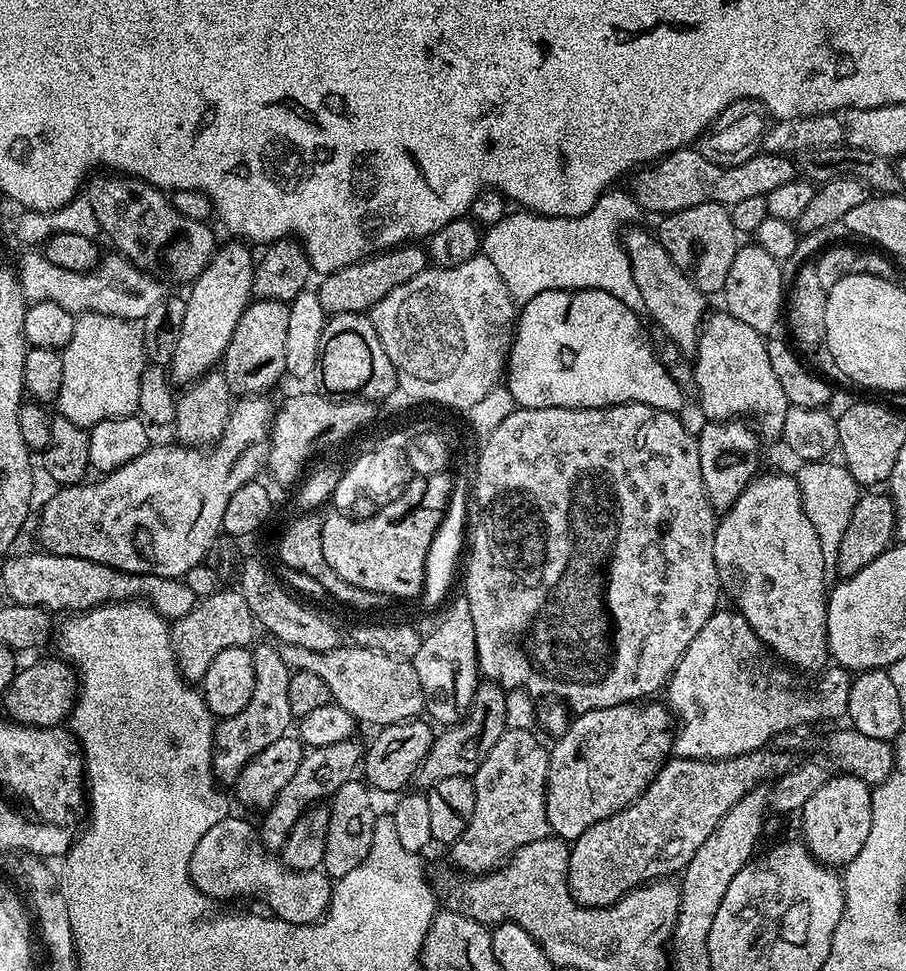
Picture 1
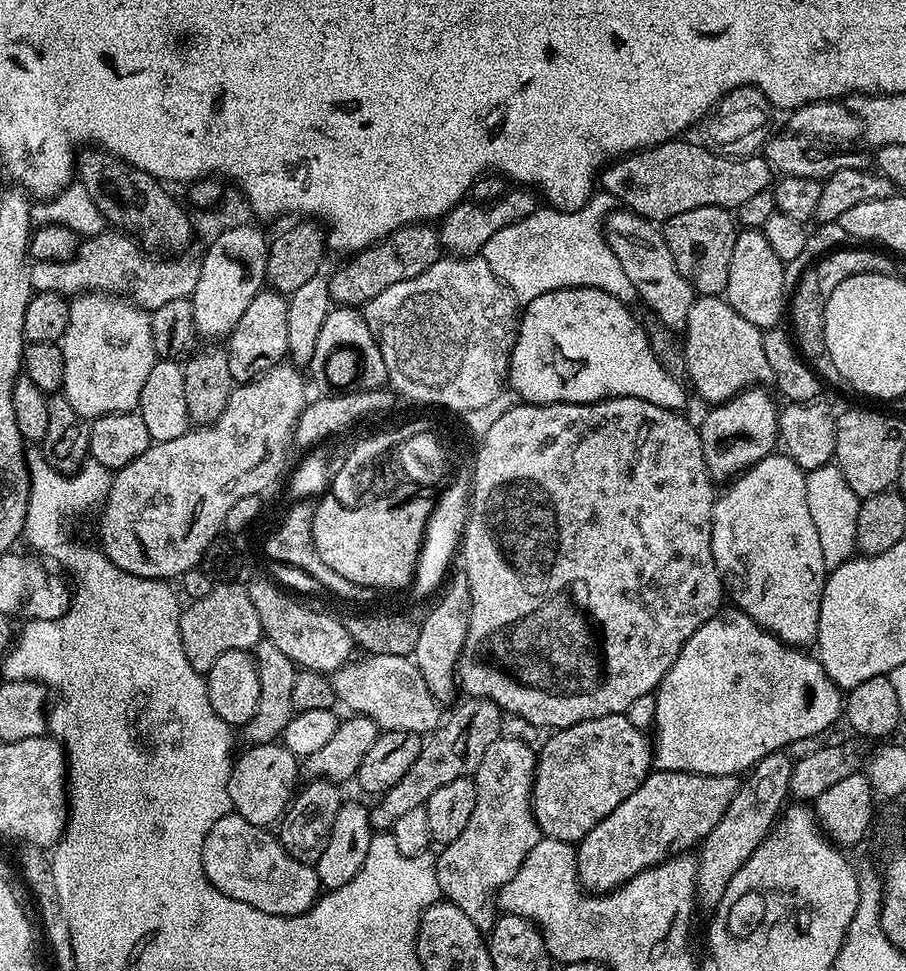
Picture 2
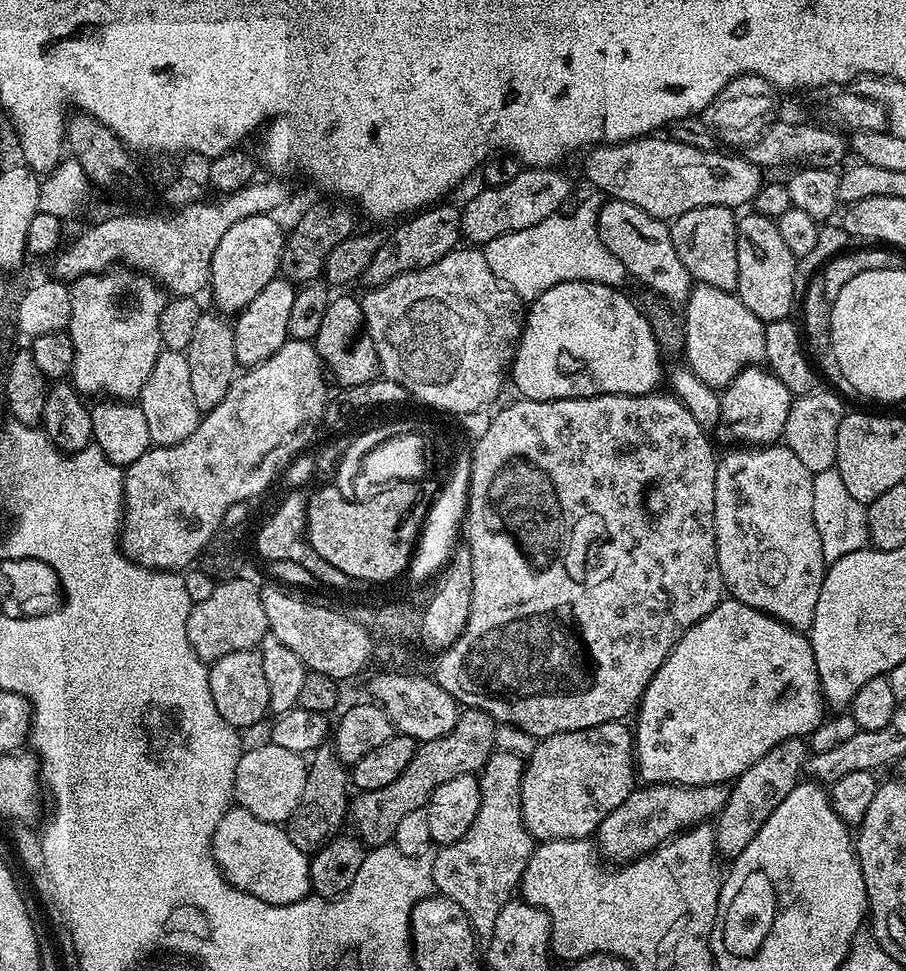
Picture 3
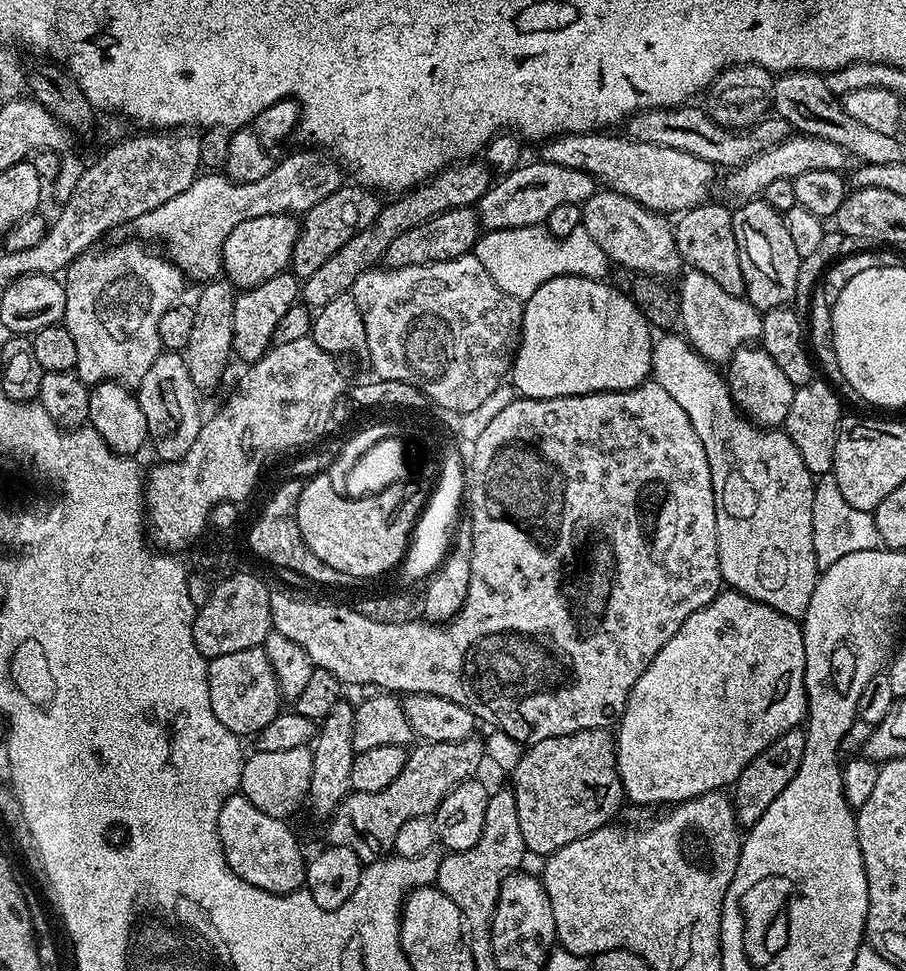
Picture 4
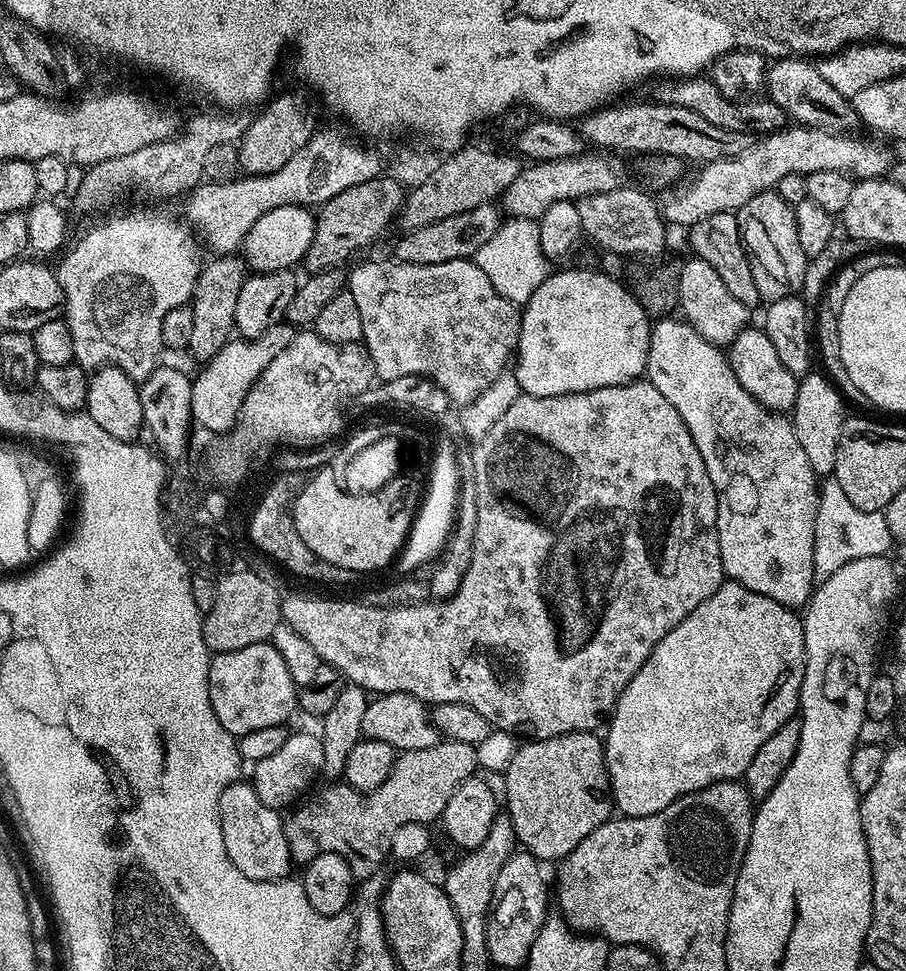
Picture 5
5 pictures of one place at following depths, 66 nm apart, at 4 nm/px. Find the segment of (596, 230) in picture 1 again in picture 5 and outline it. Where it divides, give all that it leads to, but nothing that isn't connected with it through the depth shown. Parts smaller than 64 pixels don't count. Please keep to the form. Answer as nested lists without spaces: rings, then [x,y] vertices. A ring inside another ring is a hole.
[[[505,219],[494,238],[484,243],[474,259],[482,274],[490,278],[490,286],[494,286],[502,298],[517,306],[527,304],[534,290],[538,290],[538,286],[542,286],[544,279],[550,275],[550,260],[540,249],[539,226],[534,220]]]

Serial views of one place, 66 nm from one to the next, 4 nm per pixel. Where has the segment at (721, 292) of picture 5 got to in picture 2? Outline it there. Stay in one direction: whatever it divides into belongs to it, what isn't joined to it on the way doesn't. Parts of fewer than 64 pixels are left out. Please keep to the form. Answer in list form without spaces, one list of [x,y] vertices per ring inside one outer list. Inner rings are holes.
[[[697,295],[690,306],[686,331],[682,336],[684,357],[688,367],[686,376],[687,379],[692,379],[691,387],[694,392],[696,387],[697,394],[702,399],[709,400],[709,405],[715,406],[724,404],[748,388],[771,385],[772,371],[770,362],[766,362],[766,350],[762,350],[763,337],[764,332],[758,326],[754,326],[754,322],[746,322],[746,318],[742,318],[742,314],[738,314],[738,310],[734,310],[734,306],[730,306],[723,295]]]

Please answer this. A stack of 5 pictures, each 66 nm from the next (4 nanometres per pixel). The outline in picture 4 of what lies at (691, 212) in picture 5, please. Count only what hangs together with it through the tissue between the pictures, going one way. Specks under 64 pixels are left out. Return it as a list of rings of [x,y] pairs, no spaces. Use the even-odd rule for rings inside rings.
[[[794,134],[786,142],[778,142],[778,146],[770,146],[770,150],[764,150],[758,154],[758,158],[750,158],[743,168],[734,168],[727,173],[726,184],[728,192],[732,196],[737,196],[737,201],[743,202],[759,197],[770,186],[770,182],[775,182],[777,178],[793,180],[798,178],[798,174],[806,174],[806,170],[834,170],[840,172],[843,164],[849,162],[850,156],[844,152],[838,142],[830,142],[826,138],[817,136],[806,136]]]

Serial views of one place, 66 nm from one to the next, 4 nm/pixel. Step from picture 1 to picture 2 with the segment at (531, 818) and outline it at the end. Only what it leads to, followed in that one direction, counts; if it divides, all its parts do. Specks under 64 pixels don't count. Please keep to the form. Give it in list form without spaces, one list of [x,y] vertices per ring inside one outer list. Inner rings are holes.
[[[501,735],[494,746],[486,750],[482,766],[474,773],[476,801],[466,830],[462,830],[454,842],[443,845],[440,853],[434,856],[441,897],[458,906],[458,910],[485,934],[491,932],[496,921],[500,889],[518,874],[522,862],[526,862],[526,854],[530,854],[542,839],[532,813],[532,783],[537,759],[537,749]]]

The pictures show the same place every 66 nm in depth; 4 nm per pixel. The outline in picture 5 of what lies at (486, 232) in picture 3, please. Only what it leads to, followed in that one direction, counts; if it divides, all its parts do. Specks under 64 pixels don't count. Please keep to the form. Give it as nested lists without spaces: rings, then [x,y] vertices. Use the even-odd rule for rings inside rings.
[[[608,154],[588,155],[529,163],[521,169],[518,178],[514,178],[514,182],[510,182],[510,186],[505,190],[502,197],[503,211],[509,217],[518,220],[538,221],[554,202],[577,201],[594,194],[610,194],[610,190],[618,190],[629,183],[628,168],[618,160],[619,157]]]

